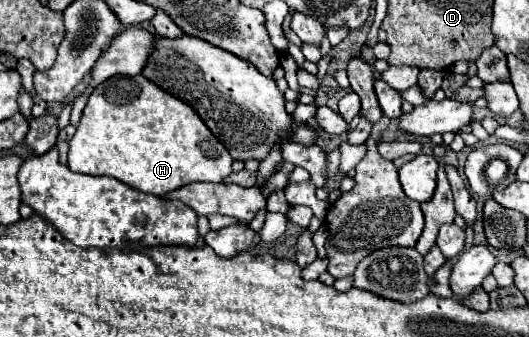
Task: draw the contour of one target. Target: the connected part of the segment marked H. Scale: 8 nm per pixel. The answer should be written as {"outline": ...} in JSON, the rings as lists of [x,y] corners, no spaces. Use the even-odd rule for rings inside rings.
{"outline":[[[117,75],[97,85],[91,93],[83,109],[79,127],[73,139],[69,141],[67,167],[75,173],[85,175],[111,175],[143,193],[163,197],[165,193],[195,181],[221,183],[231,173],[231,163],[233,159],[227,153],[227,149],[213,137],[207,125],[197,117],[197,113],[193,113],[193,109],[187,103],[165,93],[143,75]]]}

